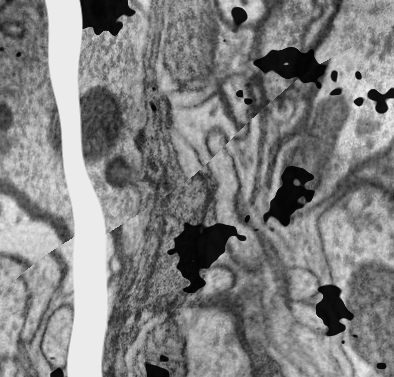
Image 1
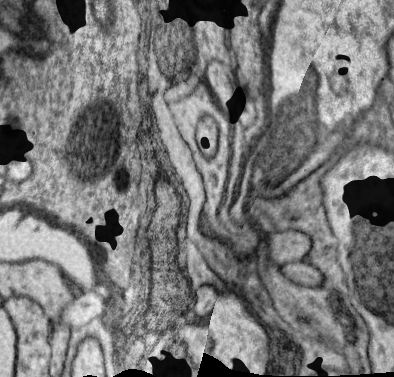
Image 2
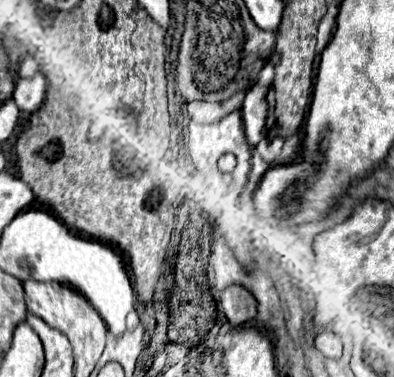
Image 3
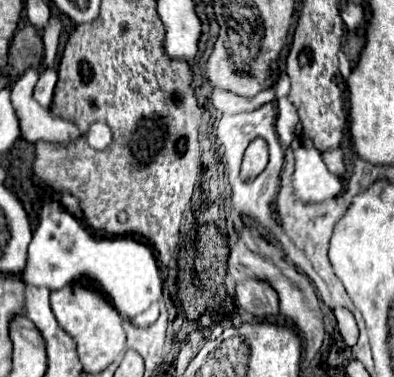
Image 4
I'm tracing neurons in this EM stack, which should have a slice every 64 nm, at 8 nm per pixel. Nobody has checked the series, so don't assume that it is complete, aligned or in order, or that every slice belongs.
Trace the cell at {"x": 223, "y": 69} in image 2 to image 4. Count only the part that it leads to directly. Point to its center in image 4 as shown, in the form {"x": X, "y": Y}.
{"x": 288, "y": 115}

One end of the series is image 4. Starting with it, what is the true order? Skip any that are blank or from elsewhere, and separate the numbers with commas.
4, 3, 1, 2

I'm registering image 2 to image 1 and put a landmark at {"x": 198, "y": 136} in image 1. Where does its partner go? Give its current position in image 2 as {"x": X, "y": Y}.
{"x": 190, "y": 131}

